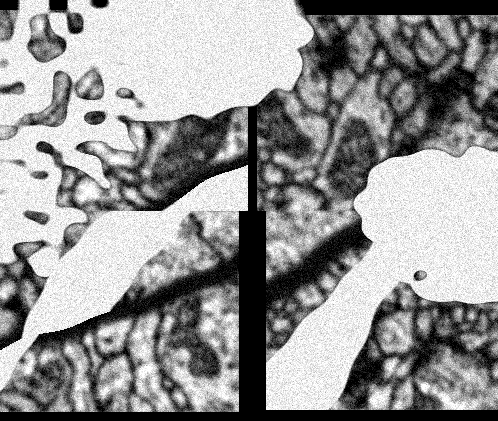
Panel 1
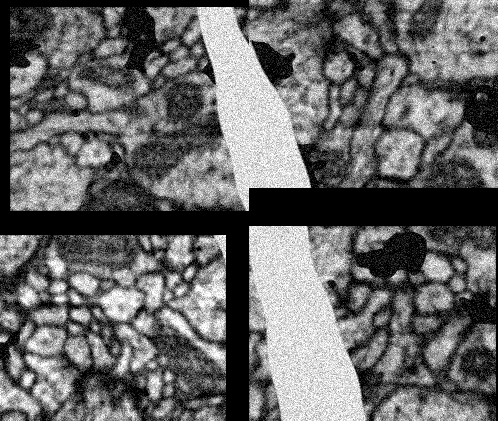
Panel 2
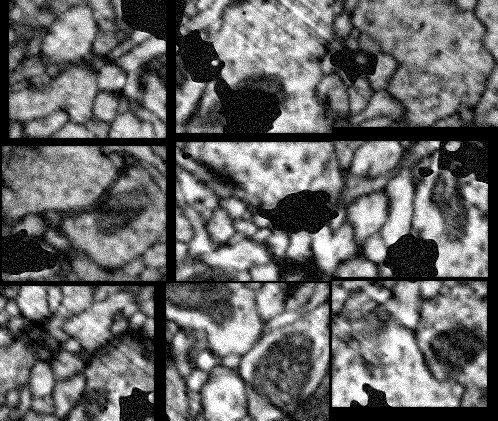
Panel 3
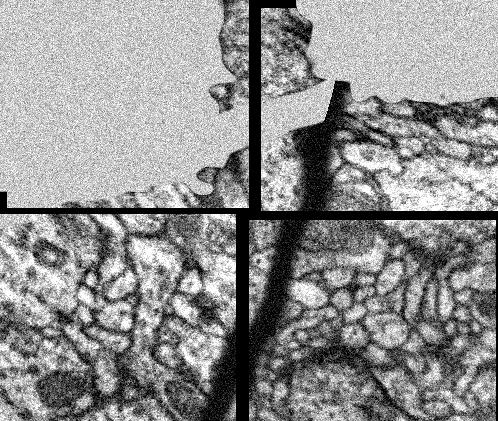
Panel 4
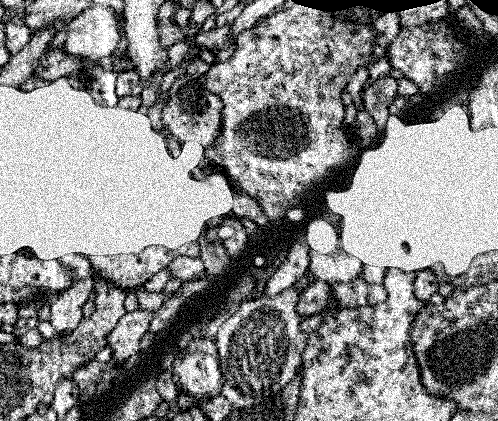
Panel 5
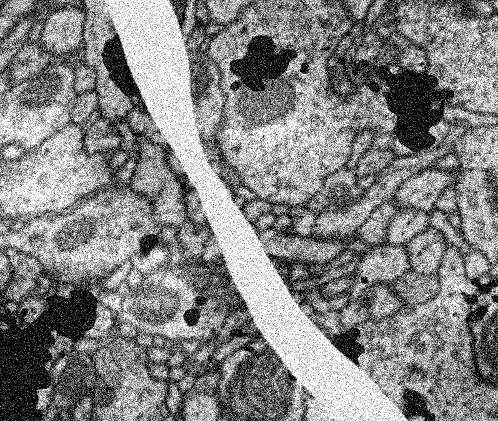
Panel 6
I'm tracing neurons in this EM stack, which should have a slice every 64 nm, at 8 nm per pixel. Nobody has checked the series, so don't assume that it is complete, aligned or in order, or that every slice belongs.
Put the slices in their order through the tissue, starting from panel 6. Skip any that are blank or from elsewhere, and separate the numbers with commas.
6, 5, 3, 1, 4, 2

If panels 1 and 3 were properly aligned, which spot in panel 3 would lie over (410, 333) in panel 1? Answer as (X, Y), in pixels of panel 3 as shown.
(96, 326)

